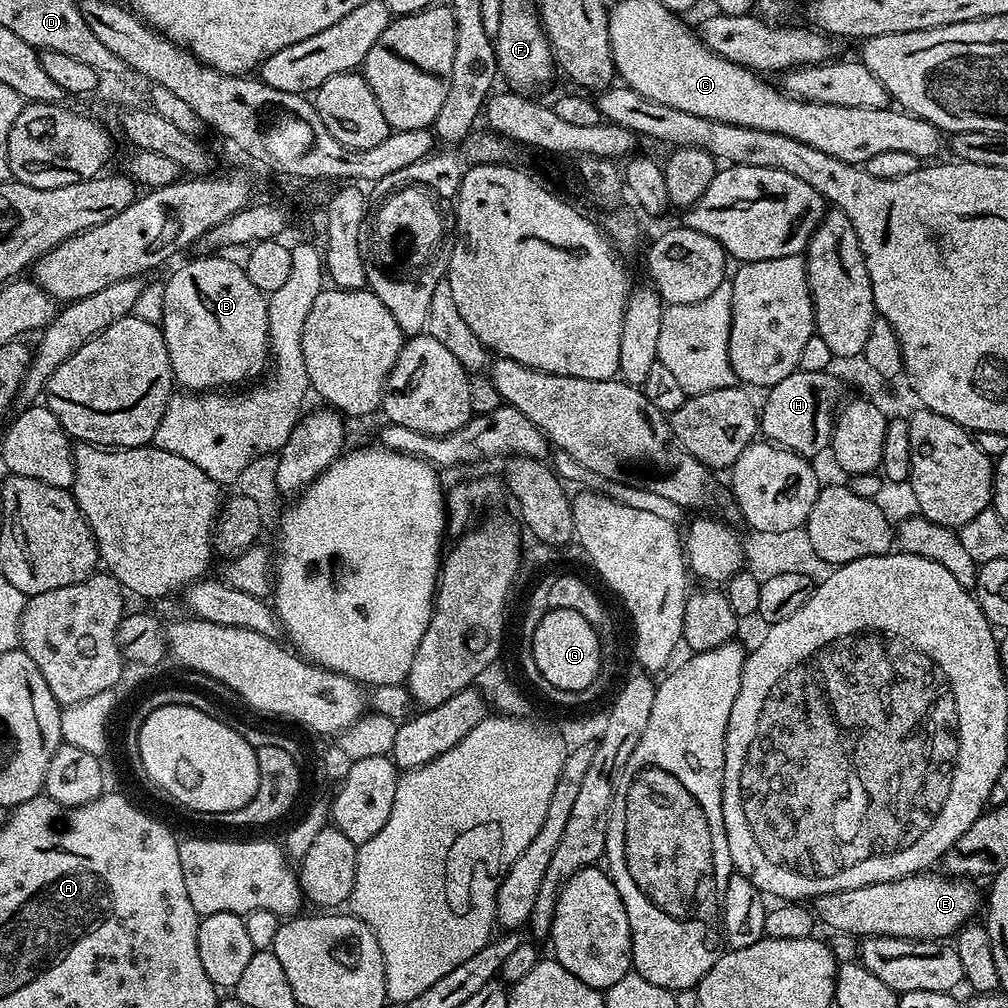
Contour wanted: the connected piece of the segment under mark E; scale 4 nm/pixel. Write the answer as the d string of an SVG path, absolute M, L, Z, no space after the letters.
M920 871L900 880L886 880L877 884L858 886L841 892L827 892L825 896L815 897L816 916L833 932L845 931L857 938L870 936L897 936L907 940L938 940L955 937L956 933L973 919L976 907L981 907L982 896L976 893L976 888L968 878L945 878L928 876L927 871Z

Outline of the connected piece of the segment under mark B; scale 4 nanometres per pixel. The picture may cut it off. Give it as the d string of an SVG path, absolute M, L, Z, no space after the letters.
M204 254L201 260L192 260L189 264L184 264L169 280L164 284L164 318L162 321L162 331L164 333L164 341L166 342L166 350L170 354L170 366L172 367L172 375L175 383L180 384L181 389L191 390L193 393L200 394L205 390L224 390L227 384L240 384L243 380L252 380L264 368L264 363L270 360L270 317L268 315L268 302L265 293L258 290L258 286L254 286L254 282L250 282L247 271L243 267L240 268L232 260L227 260L224 254Z

